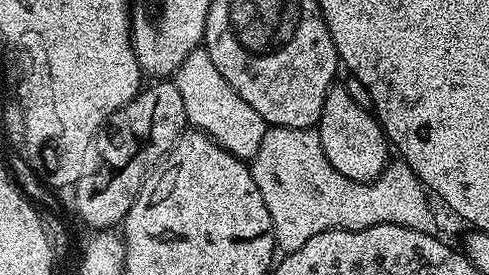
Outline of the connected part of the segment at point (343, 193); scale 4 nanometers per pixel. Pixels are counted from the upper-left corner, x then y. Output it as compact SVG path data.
M271 126L268 127L265 138L261 138L261 146L257 146L257 154L251 157L249 167L253 182L257 182L257 190L261 190L261 198L265 198L265 210L269 210L269 218L275 231L275 246L280 253L301 250L301 246L305 246L309 238L322 232L331 232L334 228L356 232L378 224L396 224L418 232L435 234L440 231L439 224L435 221L435 212L427 201L427 189L420 182L417 173L402 158L392 159L377 179L362 184L333 170L329 158L325 158L325 150L321 150L318 131Z

